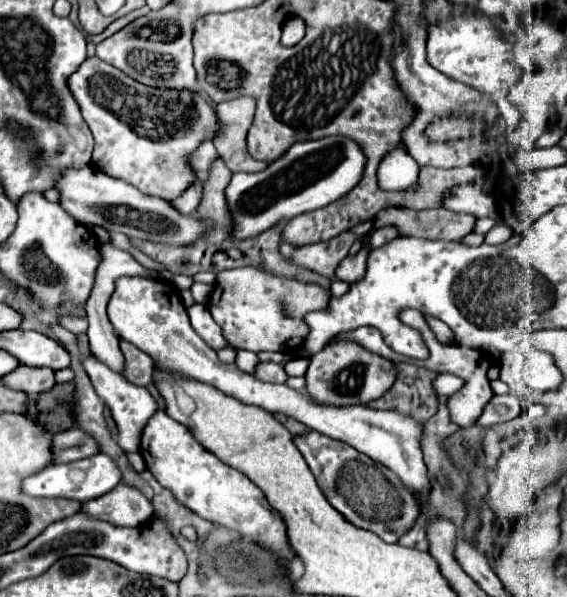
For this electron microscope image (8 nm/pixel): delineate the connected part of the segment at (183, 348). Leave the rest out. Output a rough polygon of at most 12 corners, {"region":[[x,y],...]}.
{"region":[[120,278],[116,334],[158,368],[290,416],[428,490],[422,422],[324,406],[220,362],[164,278]]}

